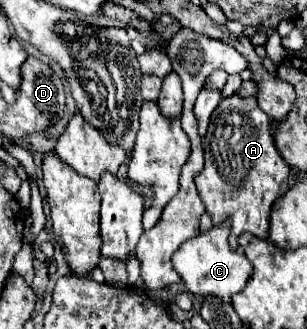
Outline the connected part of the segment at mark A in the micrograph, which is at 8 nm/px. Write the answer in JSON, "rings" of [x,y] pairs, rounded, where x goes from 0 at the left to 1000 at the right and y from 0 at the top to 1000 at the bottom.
{"rings":[[[762,286],[723,298],[704,340],[691,340],[664,413],[664,511],[638,529],[638,571],[697,681],[717,681],[736,657],[756,663],[756,760],[775,754],[775,717],[788,705],[821,705],[840,723],[873,717],[879,626],[945,565],[945,511],[893,438],[893,395],[899,377],[840,328],[834,298]]]}

